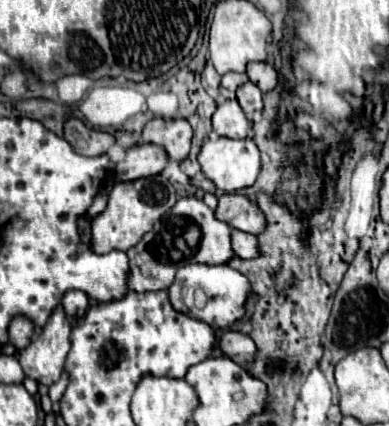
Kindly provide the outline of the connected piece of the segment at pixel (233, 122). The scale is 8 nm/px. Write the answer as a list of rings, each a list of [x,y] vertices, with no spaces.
[[[224,100],[216,108],[212,116],[212,126],[216,134],[226,138],[246,138],[250,132],[250,122],[236,100]]]

